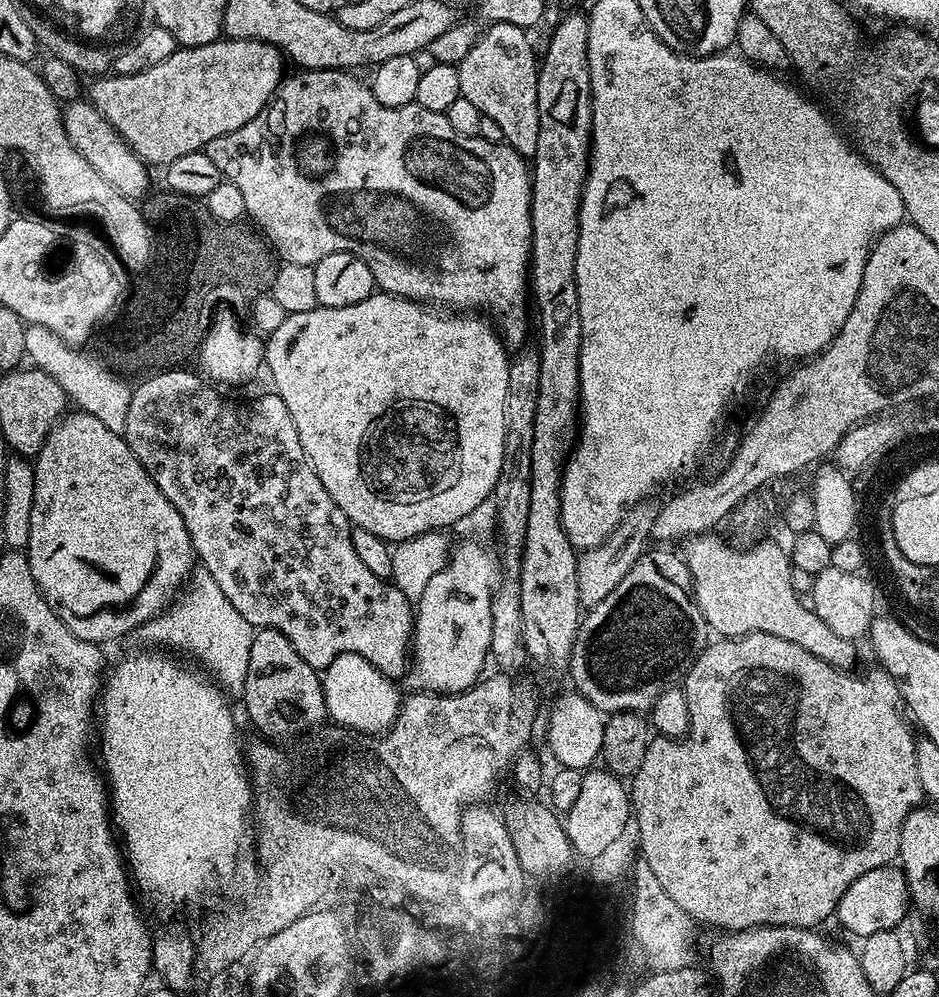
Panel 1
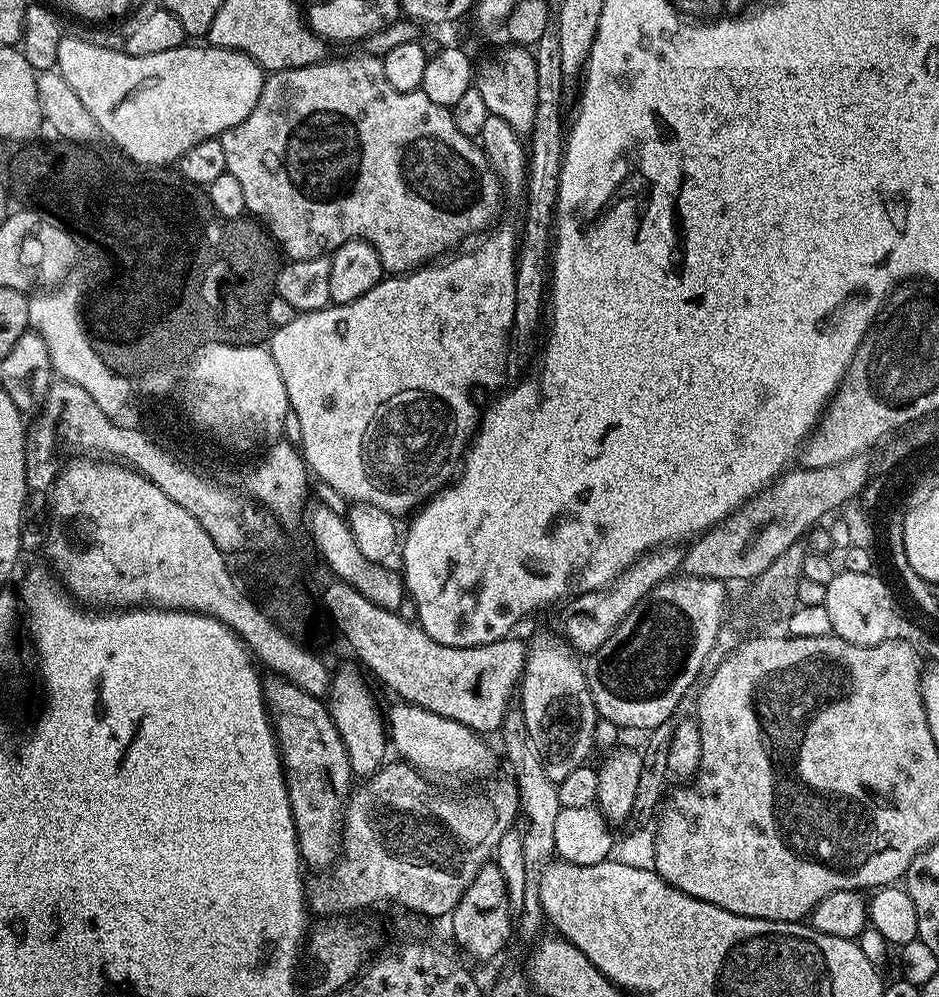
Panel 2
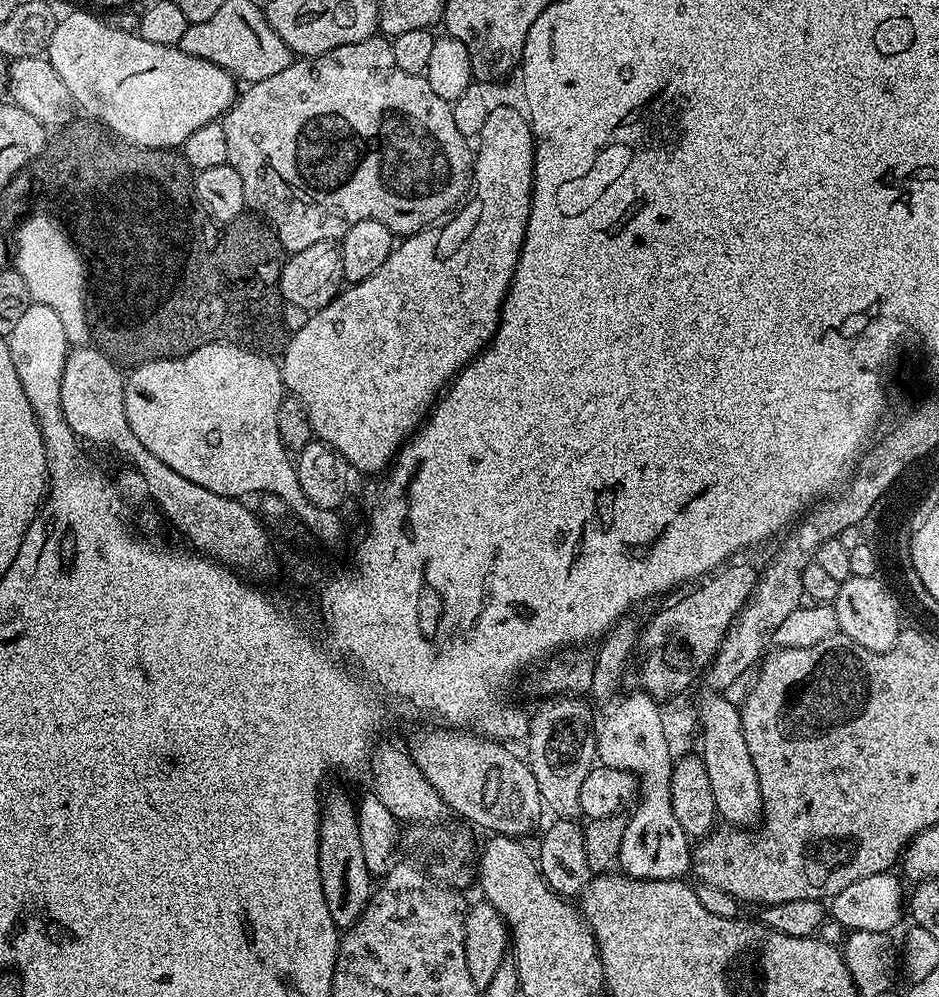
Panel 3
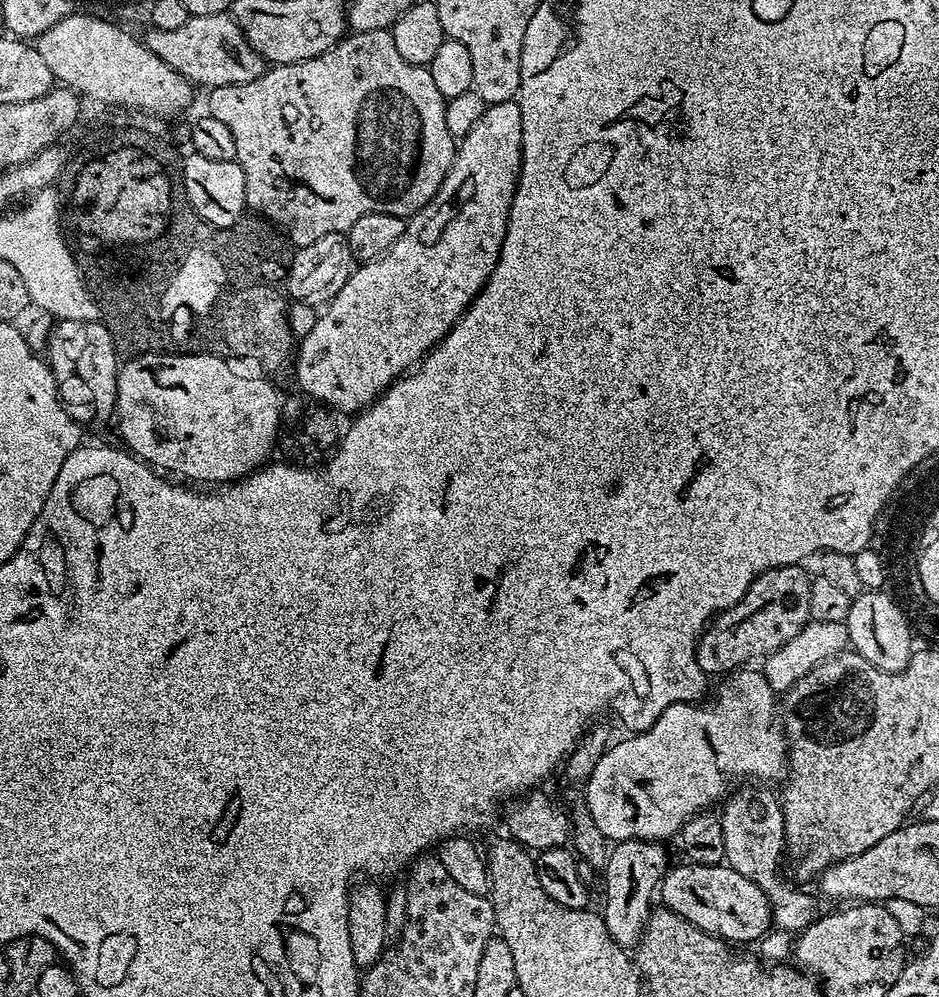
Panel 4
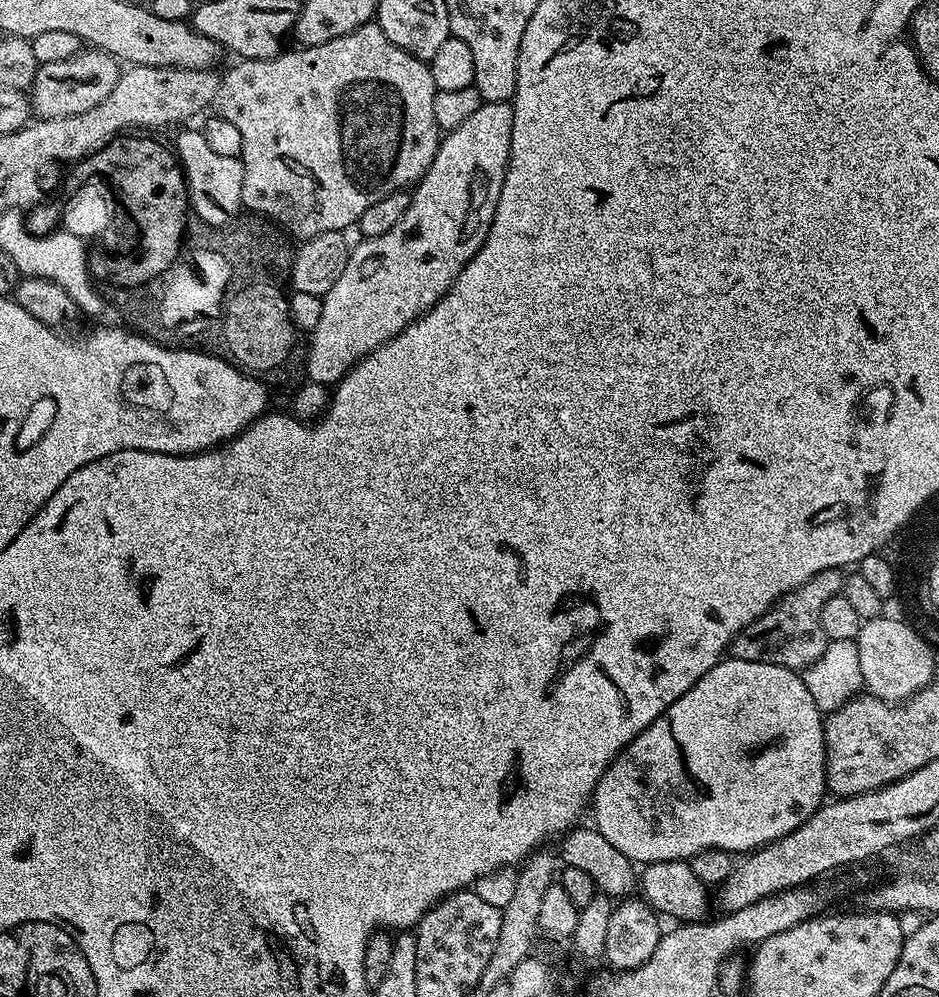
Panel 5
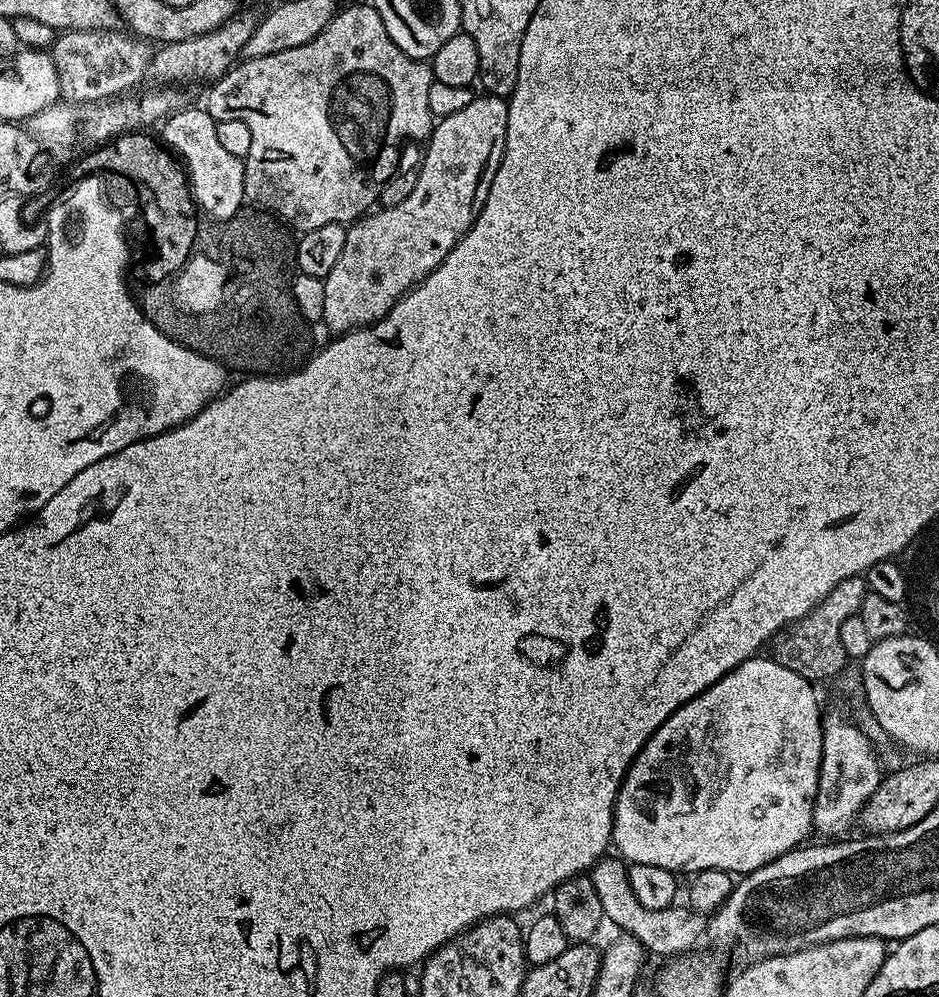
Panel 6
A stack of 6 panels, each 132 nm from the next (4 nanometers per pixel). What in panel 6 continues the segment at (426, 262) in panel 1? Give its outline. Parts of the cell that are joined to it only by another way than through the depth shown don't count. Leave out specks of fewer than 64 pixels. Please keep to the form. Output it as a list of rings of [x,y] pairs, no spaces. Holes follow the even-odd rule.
[[[371,3],[352,4],[349,8],[341,7],[332,20],[310,42],[302,46],[294,46],[294,50],[282,50],[278,54],[266,54],[253,60],[241,59],[239,63],[228,69],[225,76],[211,85],[208,97],[202,100],[216,121],[226,118],[238,118],[238,122],[246,122],[250,130],[250,154],[243,157],[244,162],[244,199],[249,205],[260,210],[267,210],[279,218],[289,229],[303,234],[310,230],[318,230],[318,226],[331,224],[349,225],[365,215],[379,201],[382,186],[394,174],[400,161],[400,149],[406,142],[424,142],[432,134],[434,117],[430,110],[430,86],[432,85],[432,69],[423,60],[415,60],[406,55],[386,34],[386,26],[378,10]]]

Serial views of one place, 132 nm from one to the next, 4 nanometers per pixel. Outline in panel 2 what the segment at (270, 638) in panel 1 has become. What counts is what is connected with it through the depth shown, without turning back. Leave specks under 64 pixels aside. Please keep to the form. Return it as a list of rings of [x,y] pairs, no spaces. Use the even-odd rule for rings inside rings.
[[[275,674],[269,675],[263,681],[263,686],[264,705],[268,708],[268,719],[272,721],[276,744],[280,747],[280,760],[284,763],[284,781],[288,784],[290,810],[294,814],[294,830],[301,861],[307,867],[309,864],[316,872],[327,873],[340,854],[344,834],[344,809],[348,806],[348,797],[354,788],[354,775],[347,748],[339,736],[338,727],[332,721],[329,705],[321,697],[306,694],[306,690],[298,690],[298,686]]]

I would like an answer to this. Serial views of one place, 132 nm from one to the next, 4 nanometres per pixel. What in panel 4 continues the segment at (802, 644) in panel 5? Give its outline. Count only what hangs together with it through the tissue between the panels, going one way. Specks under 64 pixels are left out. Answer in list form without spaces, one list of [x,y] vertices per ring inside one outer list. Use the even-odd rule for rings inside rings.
[[[785,564],[782,568],[766,570],[750,587],[746,594],[733,608],[725,608],[705,627],[704,633],[696,641],[698,666],[709,677],[723,677],[743,669],[751,660],[759,661],[790,642],[810,621],[810,586],[813,577],[804,573],[805,569],[798,564]]]

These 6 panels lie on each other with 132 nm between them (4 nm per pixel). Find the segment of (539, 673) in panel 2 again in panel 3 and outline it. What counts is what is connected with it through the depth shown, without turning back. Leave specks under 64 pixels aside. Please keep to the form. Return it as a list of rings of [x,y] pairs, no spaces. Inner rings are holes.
[[[556,694],[544,698],[540,709],[531,713],[528,722],[526,741],[528,768],[538,782],[538,791],[543,800],[543,807],[562,820],[576,820],[581,815],[580,799],[582,798],[582,782],[586,782],[586,774],[597,763],[596,733],[597,721],[592,721],[593,705],[584,698],[573,698],[568,694]]]

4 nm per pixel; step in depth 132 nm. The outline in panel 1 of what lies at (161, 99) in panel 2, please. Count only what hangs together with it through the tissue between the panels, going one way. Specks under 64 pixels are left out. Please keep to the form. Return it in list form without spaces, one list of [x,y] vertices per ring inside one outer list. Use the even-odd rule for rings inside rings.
[[[221,38],[197,48],[180,48],[166,62],[150,66],[138,74],[104,74],[92,84],[90,103],[118,130],[118,134],[149,166],[167,166],[182,154],[199,152],[214,138],[230,134],[250,122],[268,107],[277,88],[285,79],[286,57],[274,46],[257,40],[229,40]]]

